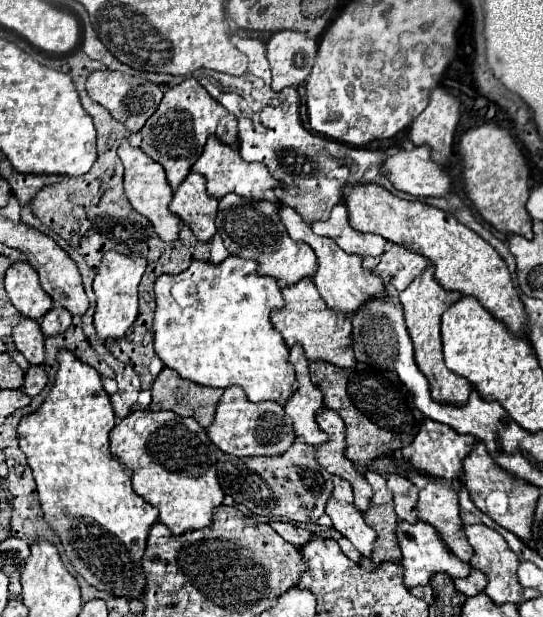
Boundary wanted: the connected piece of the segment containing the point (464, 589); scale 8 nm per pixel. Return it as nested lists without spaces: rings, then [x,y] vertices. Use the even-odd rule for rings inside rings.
[[[471,569],[469,577],[455,579],[455,587],[457,587],[457,591],[461,591],[467,597],[479,595],[485,589],[485,575],[481,571],[477,571],[477,569]]]

